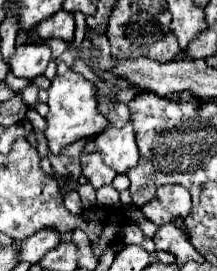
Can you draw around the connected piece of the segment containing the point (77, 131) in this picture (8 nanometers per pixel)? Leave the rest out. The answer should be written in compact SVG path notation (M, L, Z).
M64 62L58 64L56 78L52 80L52 86L48 90L48 108L50 108L50 112L46 116L46 122L48 122L46 138L48 138L48 148L52 150L52 154L58 154L60 148L64 148L80 138L94 136L108 126L106 116L102 116L102 112L98 112L98 98L96 98L94 84L90 80L86 80L82 74L68 68Z

